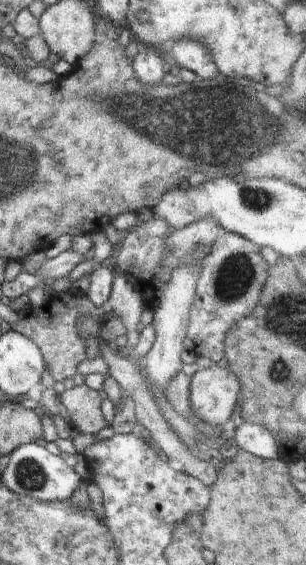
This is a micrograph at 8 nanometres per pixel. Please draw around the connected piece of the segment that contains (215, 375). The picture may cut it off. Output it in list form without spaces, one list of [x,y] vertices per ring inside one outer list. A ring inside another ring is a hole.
[[[222,363],[201,369],[190,376],[192,410],[200,420],[221,429],[233,417],[238,394],[241,394],[240,383],[236,378],[238,373]]]

